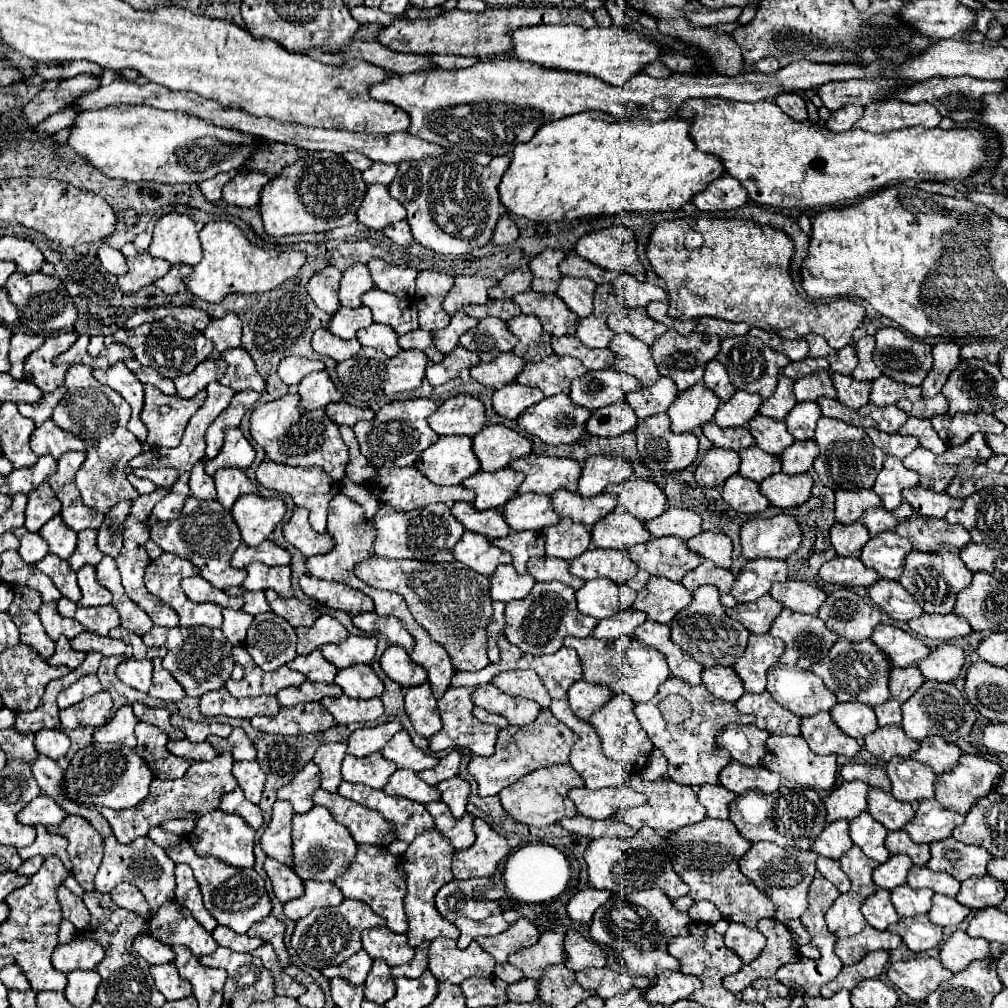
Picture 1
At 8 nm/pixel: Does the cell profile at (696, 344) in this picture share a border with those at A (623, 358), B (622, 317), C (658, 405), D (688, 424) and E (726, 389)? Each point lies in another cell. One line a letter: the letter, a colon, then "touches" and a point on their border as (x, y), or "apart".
A: touches (653, 361)
B: touches (659, 336)
C: touches (671, 379)
D: touches (690, 387)
E: touches (705, 368)

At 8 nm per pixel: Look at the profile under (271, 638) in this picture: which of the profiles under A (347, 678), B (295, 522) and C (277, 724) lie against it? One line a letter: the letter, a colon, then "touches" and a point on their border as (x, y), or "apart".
A: apart
B: apart
C: apart

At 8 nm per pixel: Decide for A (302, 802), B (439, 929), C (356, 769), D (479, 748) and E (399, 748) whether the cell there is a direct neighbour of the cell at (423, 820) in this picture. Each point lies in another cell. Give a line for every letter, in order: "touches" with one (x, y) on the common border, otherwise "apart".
A: apart
B: touches (419, 835)
C: touches (362, 783)
D: apart
E: apart

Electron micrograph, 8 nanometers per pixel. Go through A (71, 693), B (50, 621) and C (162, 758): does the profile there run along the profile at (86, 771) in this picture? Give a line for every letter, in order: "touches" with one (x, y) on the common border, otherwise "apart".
A: apart
B: apart
C: touches (144, 762)

